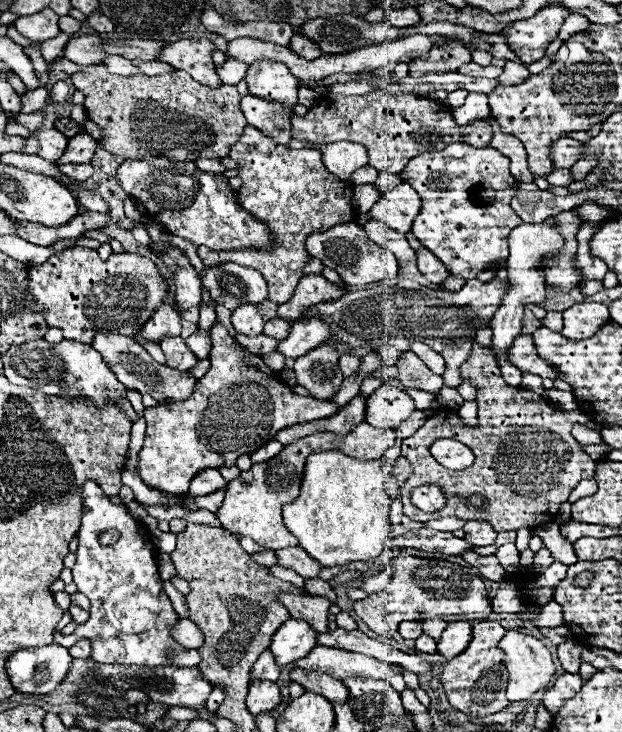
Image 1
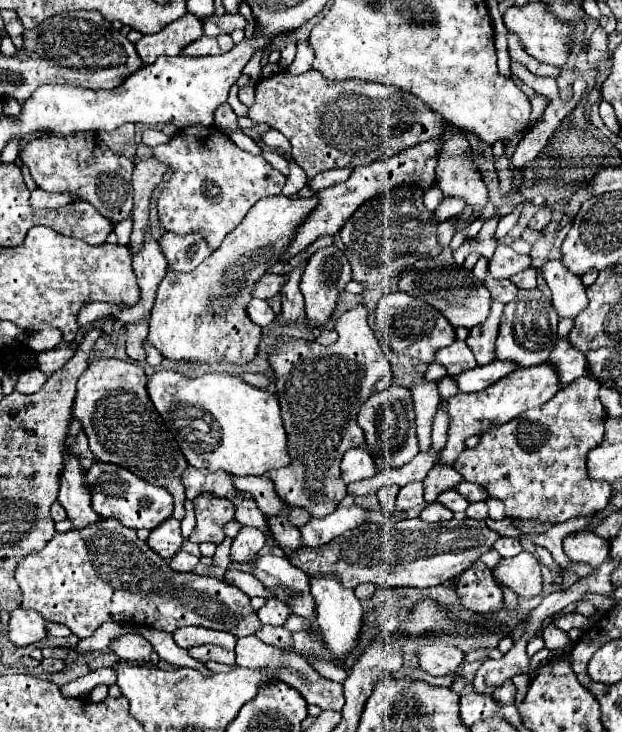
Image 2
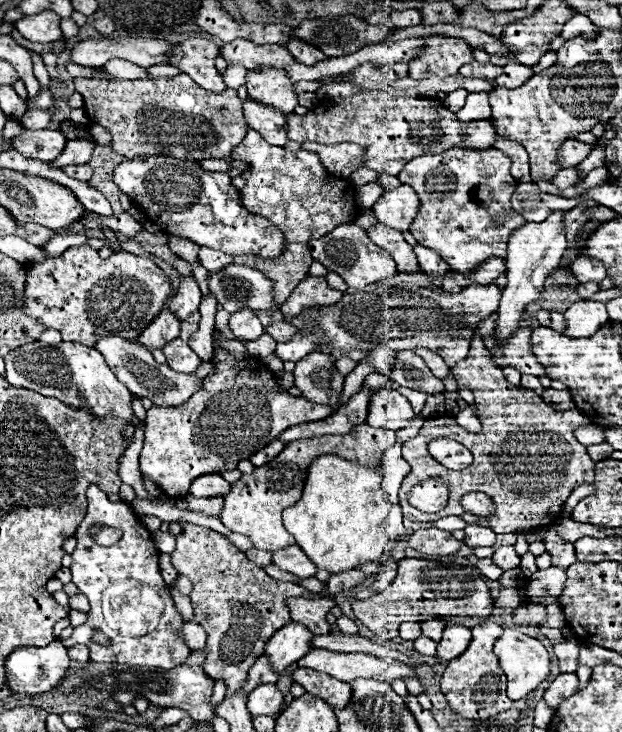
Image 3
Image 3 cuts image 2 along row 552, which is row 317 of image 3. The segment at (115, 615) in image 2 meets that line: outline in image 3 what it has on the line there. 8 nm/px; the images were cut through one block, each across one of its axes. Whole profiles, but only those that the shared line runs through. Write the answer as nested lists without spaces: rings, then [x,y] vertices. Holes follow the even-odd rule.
[[[72,246],[58,258],[28,264],[24,296],[26,316],[40,320],[44,328],[58,330],[64,342],[94,348],[100,336],[136,340],[164,310],[174,290],[170,278],[148,258],[118,252],[102,260],[96,248]]]

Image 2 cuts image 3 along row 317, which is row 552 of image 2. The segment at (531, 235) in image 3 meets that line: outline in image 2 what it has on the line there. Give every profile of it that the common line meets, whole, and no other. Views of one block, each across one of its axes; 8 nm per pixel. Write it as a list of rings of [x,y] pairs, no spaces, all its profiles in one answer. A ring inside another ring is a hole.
[[[500,538],[494,546],[494,550],[502,556],[502,558],[512,558],[518,556],[522,552],[522,544],[516,538]]]

